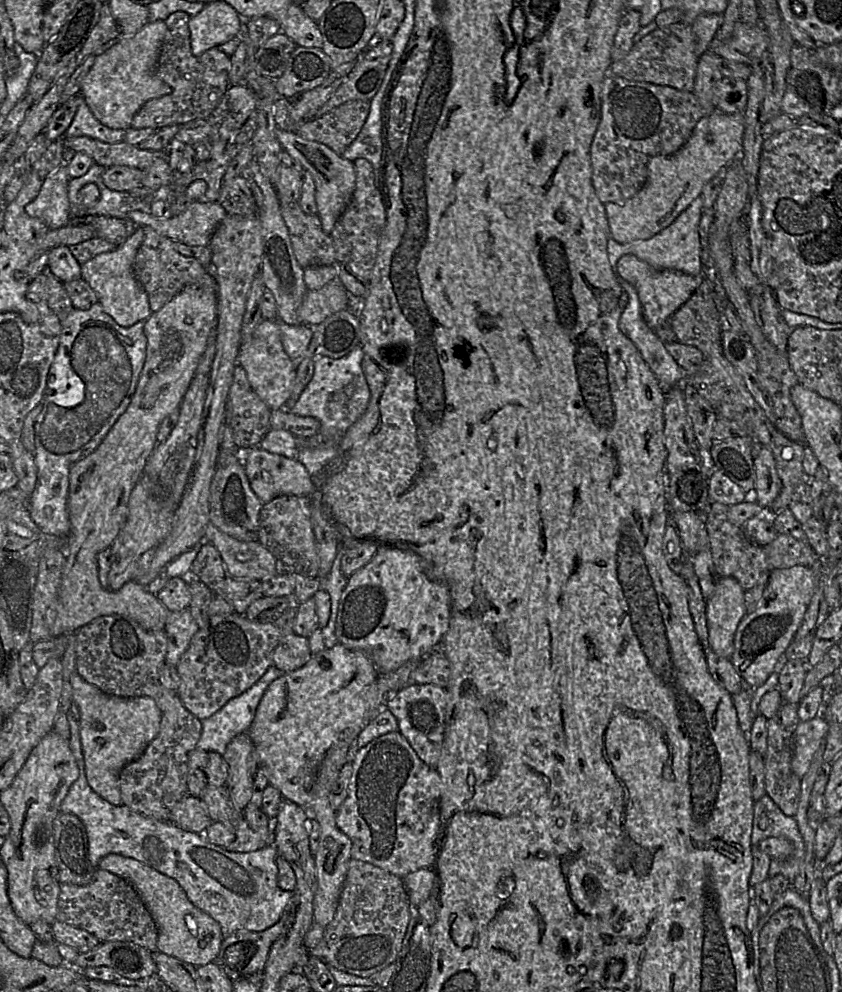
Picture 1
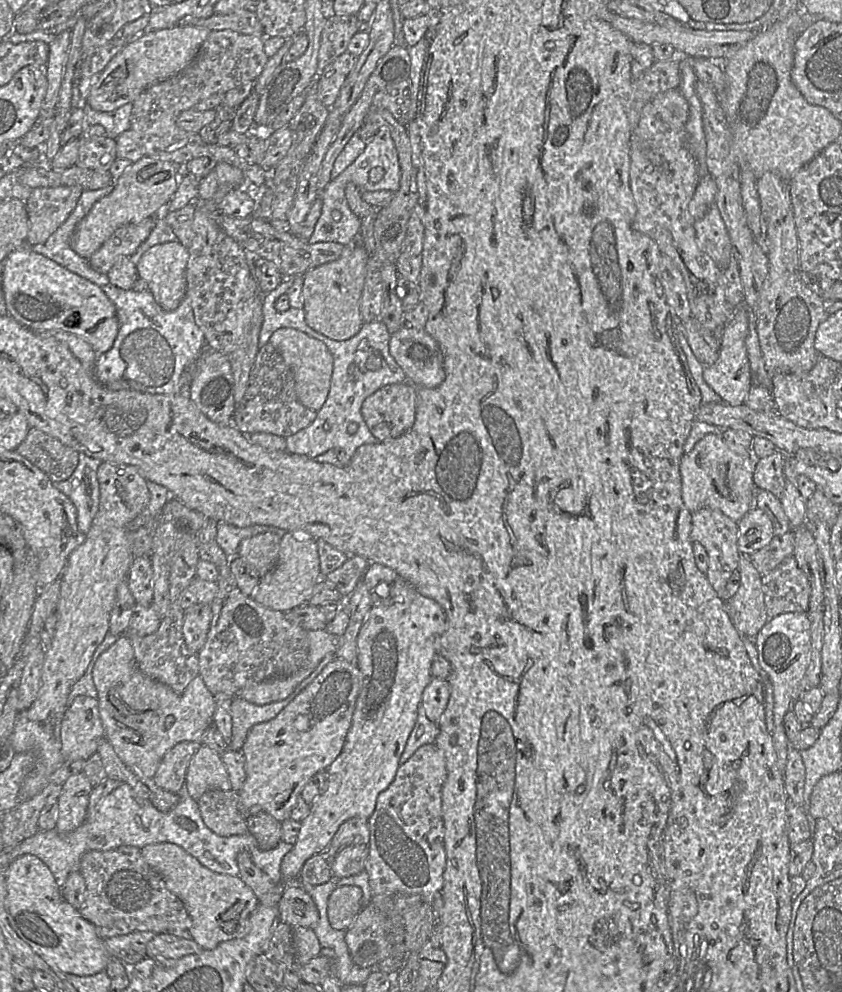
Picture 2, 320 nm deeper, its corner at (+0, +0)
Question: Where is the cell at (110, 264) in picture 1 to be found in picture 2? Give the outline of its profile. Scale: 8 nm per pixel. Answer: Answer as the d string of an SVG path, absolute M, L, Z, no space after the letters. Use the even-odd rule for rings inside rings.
M181 242L154 245L145 251L136 263L139 279L146 282L147 290L165 311L175 310L184 299L187 289L186 271L189 252Z

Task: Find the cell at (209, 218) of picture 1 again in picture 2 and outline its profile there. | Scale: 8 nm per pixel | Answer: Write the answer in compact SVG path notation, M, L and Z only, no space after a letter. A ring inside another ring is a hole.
M24 245L2 263L2 289L8 315L34 331L64 331L89 343L98 354L109 351L119 330L113 302L96 284Z

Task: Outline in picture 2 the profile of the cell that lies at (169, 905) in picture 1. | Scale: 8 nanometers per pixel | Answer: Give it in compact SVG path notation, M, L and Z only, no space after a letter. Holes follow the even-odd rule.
M173 843L149 844L140 848L140 852L146 863L162 877L166 887L183 902L192 919L191 938L203 950L214 949L222 942L240 938L247 933L250 927L250 917L259 904L259 900L238 875L232 876L213 872L183 848Z

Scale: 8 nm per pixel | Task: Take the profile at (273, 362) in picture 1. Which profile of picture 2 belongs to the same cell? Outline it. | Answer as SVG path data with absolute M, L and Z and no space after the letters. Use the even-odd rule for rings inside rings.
M294 328L276 330L268 343L275 347L291 369L299 402L316 412L320 410L327 399L333 372L333 356L327 346L322 341Z

